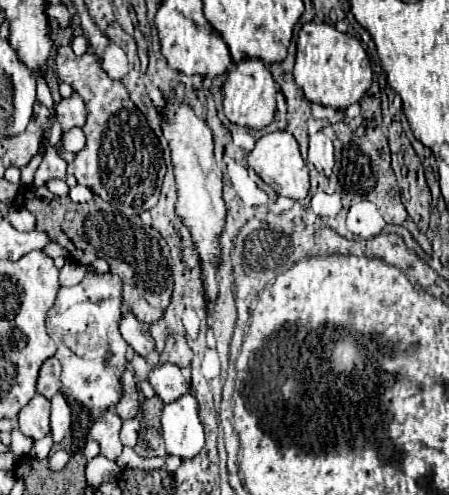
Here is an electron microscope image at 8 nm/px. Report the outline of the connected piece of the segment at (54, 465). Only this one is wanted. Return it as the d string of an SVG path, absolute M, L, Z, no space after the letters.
M58 449L56 453L50 455L50 469L52 471L60 471L68 463L68 459L70 459L70 455L64 449Z

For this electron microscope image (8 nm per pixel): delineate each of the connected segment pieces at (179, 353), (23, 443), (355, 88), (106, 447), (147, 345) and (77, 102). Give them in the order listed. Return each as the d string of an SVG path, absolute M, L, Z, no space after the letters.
M178 333L168 335L164 351L160 353L160 363L166 363L166 361L176 363L178 367L188 367L190 365L192 349L188 347L184 335L178 335Z
M16 427L12 429L12 445L10 445L10 451L16 455L16 459L22 459L22 457L28 457L32 449L32 439L22 435L22 431L18 431Z
M304 23L298 33L298 51L294 65L294 81L304 91L304 97L312 103L320 103L334 109L346 109L358 103L372 83L372 69L364 47L352 35L340 33L326 23Z
M106 409L90 427L92 439L100 443L102 455L108 459L116 459L122 453L122 443L118 437L120 427L122 427L122 419L114 409Z
M124 313L120 321L120 333L124 341L142 357L154 351L154 339L148 333L148 325L142 325L132 313Z
M74 93L70 99L62 99L56 107L58 123L62 125L62 131L68 131L72 127L84 127L86 123L86 107L82 99Z

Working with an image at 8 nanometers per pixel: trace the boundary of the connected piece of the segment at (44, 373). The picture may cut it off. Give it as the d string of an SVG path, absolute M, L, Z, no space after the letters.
M50 357L44 365L42 371L38 375L38 393L44 395L46 399L52 399L56 393L60 393L62 383L60 383L60 373L62 373L62 365L58 363L56 357Z

